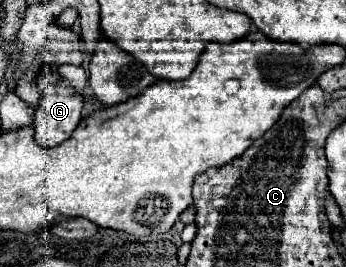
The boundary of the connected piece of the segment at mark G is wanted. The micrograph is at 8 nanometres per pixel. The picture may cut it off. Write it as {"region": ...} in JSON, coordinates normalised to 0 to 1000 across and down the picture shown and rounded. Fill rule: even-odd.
{"region":[[[168,303],[121,341],[98,438],[101,521],[127,551],[162,551],[208,506],[231,446],[237,348],[197,311]]]}

